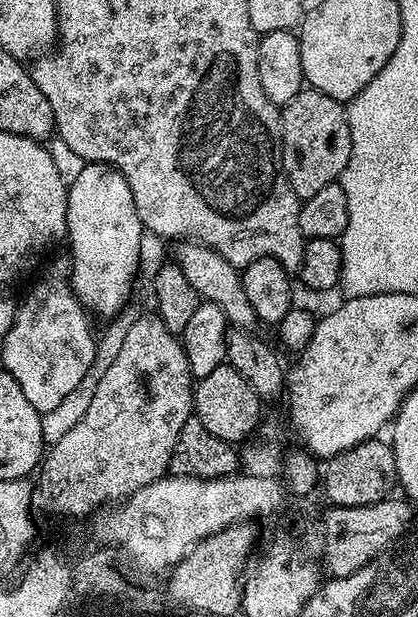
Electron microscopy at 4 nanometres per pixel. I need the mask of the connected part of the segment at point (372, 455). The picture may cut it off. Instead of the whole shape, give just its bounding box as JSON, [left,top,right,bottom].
[321,438,396,508]

